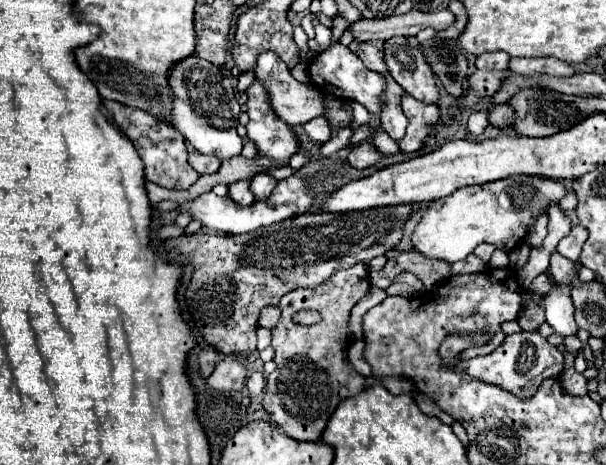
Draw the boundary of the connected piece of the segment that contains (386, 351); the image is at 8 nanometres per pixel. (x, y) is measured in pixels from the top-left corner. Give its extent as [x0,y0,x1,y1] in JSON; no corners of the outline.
[364,268,522,376]

